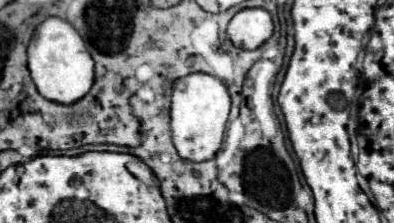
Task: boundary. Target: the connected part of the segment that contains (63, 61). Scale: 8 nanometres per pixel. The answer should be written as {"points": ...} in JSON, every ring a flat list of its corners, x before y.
{"points":[[59,17,45,19,31,37,27,57,29,57,29,71,37,85,37,91,49,101,65,105,75,103,83,99,95,83,93,59,85,49,81,35,65,19]]}

